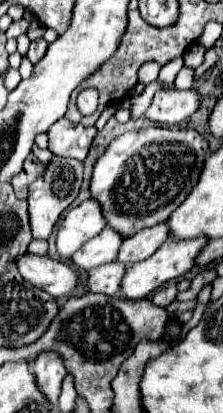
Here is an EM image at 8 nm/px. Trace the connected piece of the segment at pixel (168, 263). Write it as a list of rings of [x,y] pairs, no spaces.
[[[198,239],[198,243],[164,243],[164,245],[160,245],[160,249],[154,255],[150,255],[148,259],[126,267],[124,279],[120,283],[120,295],[124,299],[132,299],[132,301],[146,299],[152,291],[156,291],[164,283],[168,283],[172,279],[178,279],[180,275],[188,273],[192,269],[194,255],[198,255],[198,251],[202,251],[204,245],[206,243],[202,243],[202,239]]]

